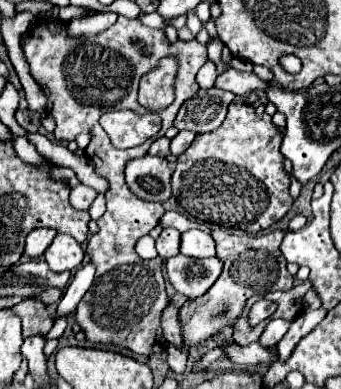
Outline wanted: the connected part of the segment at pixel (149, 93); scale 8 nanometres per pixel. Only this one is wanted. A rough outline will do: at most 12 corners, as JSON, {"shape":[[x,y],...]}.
{"shape":[[163,58],[141,78],[139,104],[163,110],[175,98],[179,62]]}

